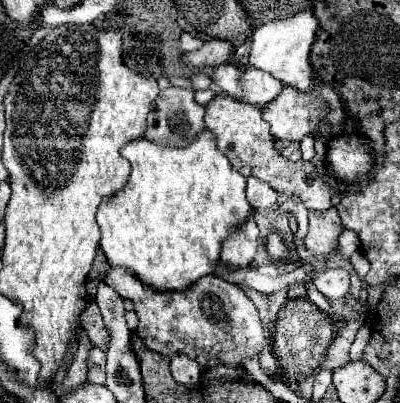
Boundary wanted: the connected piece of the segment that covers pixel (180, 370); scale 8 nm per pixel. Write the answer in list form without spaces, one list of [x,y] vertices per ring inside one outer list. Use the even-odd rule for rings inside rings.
[[[181,352],[181,354],[177,354],[177,356],[171,358],[171,374],[177,380],[177,384],[193,386],[201,378],[201,366],[195,364],[195,360],[191,360],[189,356],[185,356]]]

